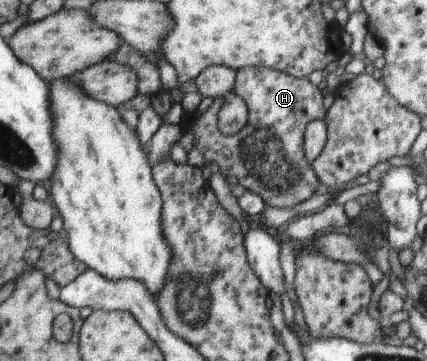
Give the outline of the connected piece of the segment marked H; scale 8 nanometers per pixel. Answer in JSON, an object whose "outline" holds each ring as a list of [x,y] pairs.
{"outline":[[[245,67],[236,71],[238,74],[235,79],[235,92],[232,94],[245,104],[248,112],[246,125],[235,134],[223,134],[218,125],[218,116],[219,109],[224,107],[224,100],[214,99],[213,106],[194,124],[194,145],[202,152],[205,163],[215,162],[223,176],[235,176],[243,188],[260,196],[265,206],[293,208],[295,204],[307,200],[315,192],[315,188],[320,186],[320,182],[315,178],[314,169],[309,168],[309,164],[305,162],[302,136],[305,125],[310,120],[325,118],[323,98],[319,90],[307,82],[307,77],[295,78],[265,67]]]}

